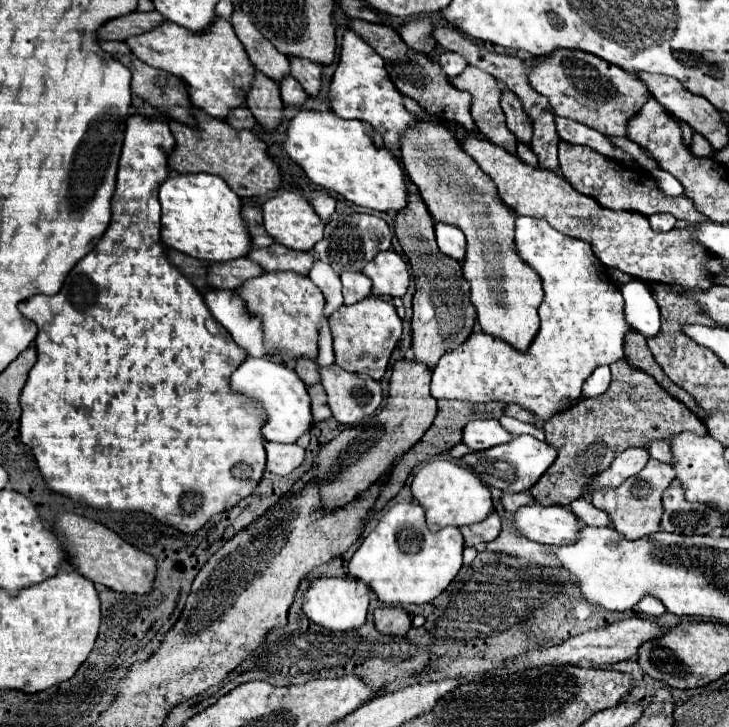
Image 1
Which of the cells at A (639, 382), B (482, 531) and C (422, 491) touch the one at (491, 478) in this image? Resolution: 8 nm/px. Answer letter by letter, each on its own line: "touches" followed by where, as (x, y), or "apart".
A: touches (548, 467)
B: apart
C: touches (476, 474)

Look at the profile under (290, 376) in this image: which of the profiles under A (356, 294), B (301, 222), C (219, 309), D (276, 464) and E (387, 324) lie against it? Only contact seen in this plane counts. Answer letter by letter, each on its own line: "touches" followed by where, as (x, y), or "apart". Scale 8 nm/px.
A: apart
B: apart
C: touches (257, 357)
D: touches (280, 442)
E: apart

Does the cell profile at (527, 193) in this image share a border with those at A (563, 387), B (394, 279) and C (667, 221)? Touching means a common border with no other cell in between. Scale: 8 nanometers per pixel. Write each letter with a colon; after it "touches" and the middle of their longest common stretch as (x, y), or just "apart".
A: touches (567, 235)
B: apart
C: touches (657, 230)

